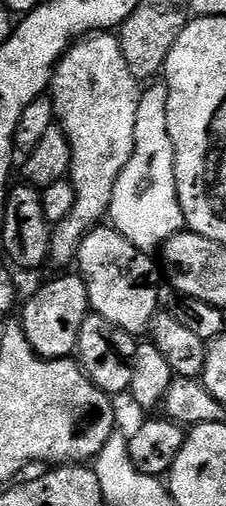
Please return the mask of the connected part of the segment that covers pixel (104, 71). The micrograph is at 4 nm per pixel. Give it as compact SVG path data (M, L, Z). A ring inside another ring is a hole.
M95 32L77 42L62 55L50 80L49 97L54 100L57 125L68 136L72 164L68 179L75 188L72 213L53 227L50 262L66 266L78 257L78 249L89 230L97 230L110 213L116 180L128 164L136 140L136 108L140 108L143 87L132 76L119 35Z

